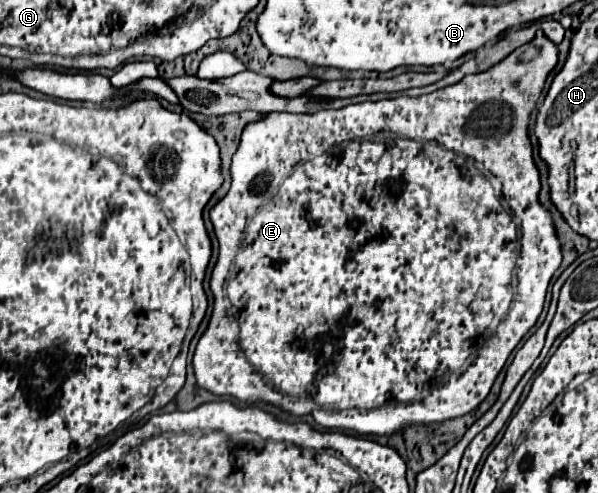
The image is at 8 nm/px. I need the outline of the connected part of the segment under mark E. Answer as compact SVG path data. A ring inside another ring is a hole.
M537 31L533 41L517 47L511 55L507 55L501 63L495 63L491 69L475 75L465 75L459 83L437 89L429 95L401 95L395 99L381 99L377 103L365 101L357 105L347 105L337 111L317 111L313 115L269 113L265 119L249 123L243 131L237 155L231 163L233 185L229 193L209 213L215 235L219 239L219 259L211 277L211 291L215 295L213 315L209 321L209 329L199 339L193 357L199 387L215 395L231 395L245 403L267 401L291 415L313 415L315 421L325 429L351 430L361 435L391 435L407 425L439 423L473 411L487 397L509 353L535 325L543 309L551 277L561 265L561 245L551 215L541 207L537 197L541 181L527 135L529 115L537 103L537 97L541 95L547 75L555 65L557 47L543 35L543 31ZM477 163L485 163L485 171L489 171L495 181L501 183L501 193L509 209L505 209L495 197L493 185L475 167ZM259 177L281 177L279 191L275 195L267 193L267 187L259 187Z

